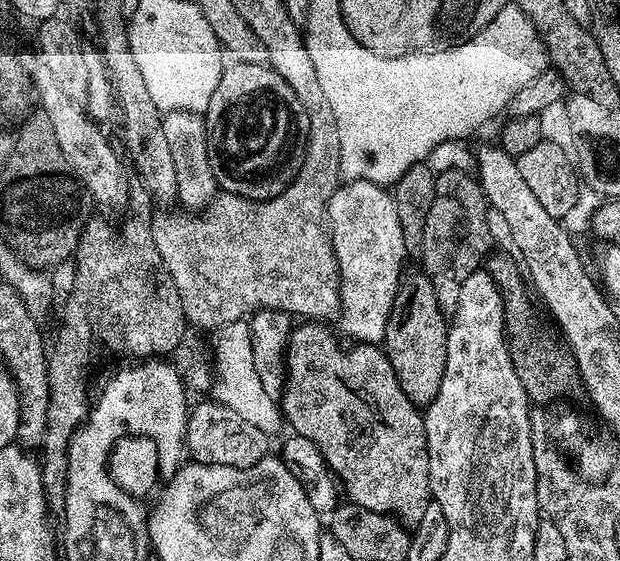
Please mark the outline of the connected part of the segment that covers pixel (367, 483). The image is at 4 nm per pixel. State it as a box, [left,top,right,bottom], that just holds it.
[278,321,432,529]

